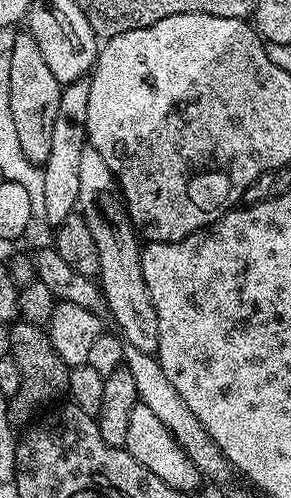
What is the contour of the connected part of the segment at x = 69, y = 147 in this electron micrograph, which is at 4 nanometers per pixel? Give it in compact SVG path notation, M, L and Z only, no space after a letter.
M83 78L67 83L60 91L57 115L54 118L53 141L50 143L50 156L42 164L43 184L45 185L45 223L58 227L75 213L78 206L79 161L87 146L85 132L87 105L89 104L89 82Z

